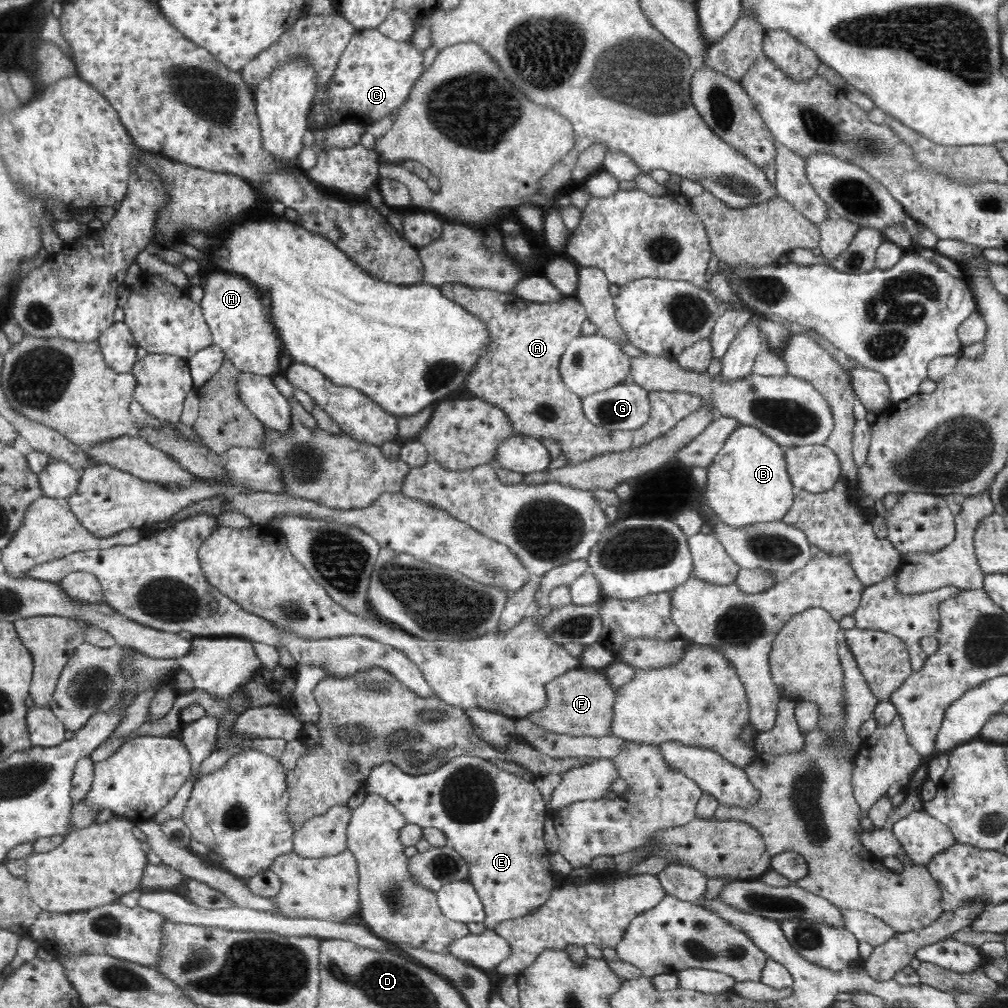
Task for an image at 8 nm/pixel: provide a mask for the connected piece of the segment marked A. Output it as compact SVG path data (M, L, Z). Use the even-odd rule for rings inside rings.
M446 282L446 284L439 286L439 289L442 291L442 294L450 301L459 304L466 312L473 314L476 318L480 320L484 320L484 325L488 327L488 331L490 331L490 342L487 344L487 353L482 353L478 360L475 362L475 367L469 372L467 379L464 381L463 388L468 390L472 396L476 398L480 398L494 406L498 406L504 411L504 414L508 417L508 420L512 420L511 427L516 435L530 435L531 437L536 437L537 439L540 438L551 438L558 443L558 446L561 448L561 454L565 460L566 465L574 466L576 464L580 464L580 462L588 461L591 458L594 458L598 455L604 453L617 453L620 451L625 451L628 449L636 449L638 446L645 445L646 443L652 442L655 438L661 437L663 434L666 434L669 430L672 430L678 422L682 419L686 418L686 416L690 416L693 412L700 409L704 402L700 395L694 395L694 393L687 393L686 391L663 391L663 390L650 390L648 391L648 396L651 402L651 413L649 414L648 420L646 421L645 425L639 426L637 429L634 430L617 430L617 431L607 431L604 428L596 426L592 424L583 413L581 407L581 398L578 397L575 393L569 390L569 388L564 384L562 380L561 374L558 371L558 365L560 357L564 352L564 349L570 341L573 341L578 335L581 335L582 331L582 324L587 318L587 312L584 308L584 305L575 298L575 296L566 296L562 300L551 302L551 303L539 303L539 302L530 302L525 301L523 298L516 296L513 292L508 293L501 293L500 291L486 289L486 288L468 288L465 284L460 284L458 282Z

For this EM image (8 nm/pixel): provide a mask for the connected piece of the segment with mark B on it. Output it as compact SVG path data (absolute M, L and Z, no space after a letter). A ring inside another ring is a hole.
M740 425L706 467L706 489L700 502L724 525L740 529L756 522L782 521L795 499L783 447L754 426Z

